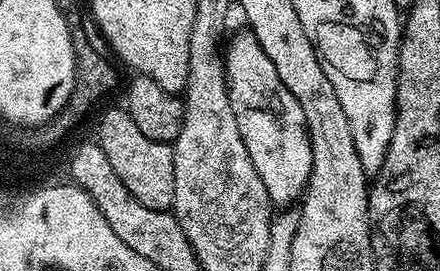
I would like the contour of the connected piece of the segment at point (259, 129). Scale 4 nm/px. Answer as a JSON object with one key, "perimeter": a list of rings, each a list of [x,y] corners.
{"perimeter":[[[251,32],[244,33],[235,35],[229,42],[229,51],[226,49],[223,54],[226,79],[241,78],[241,83],[230,89],[229,99],[233,107],[239,108],[247,152],[255,164],[255,172],[259,172],[267,188],[270,203],[297,200],[309,184],[313,163],[303,108],[299,108],[299,100],[295,100],[295,96],[287,92],[283,80],[279,80],[279,74],[271,60],[267,60],[259,40],[255,40]]]}

